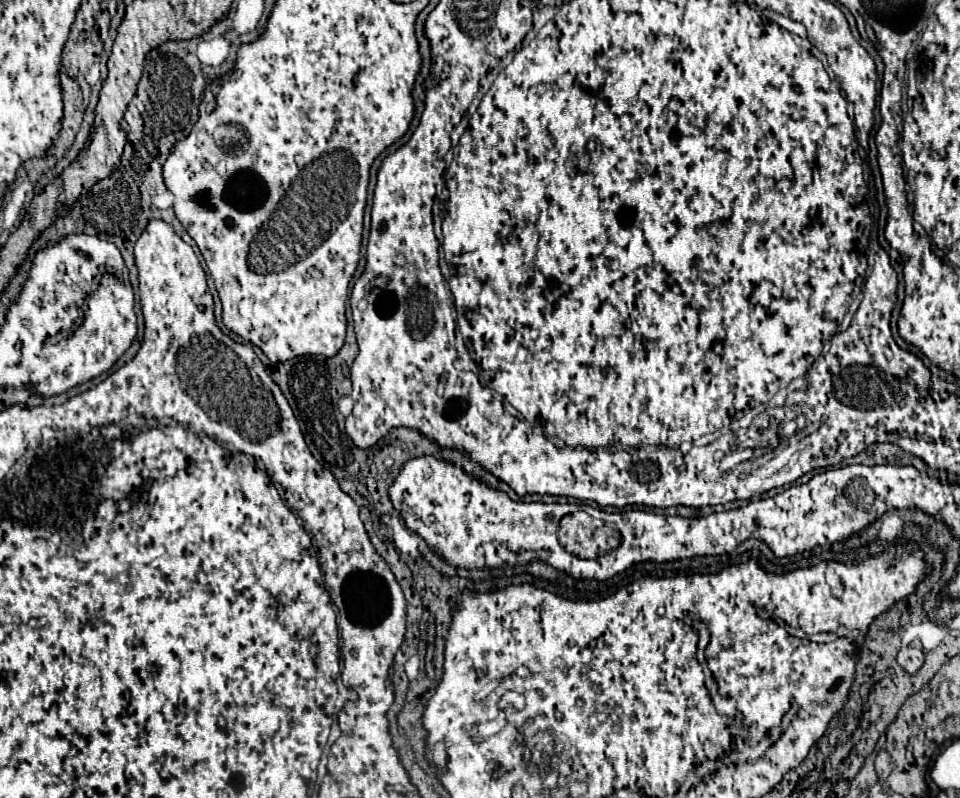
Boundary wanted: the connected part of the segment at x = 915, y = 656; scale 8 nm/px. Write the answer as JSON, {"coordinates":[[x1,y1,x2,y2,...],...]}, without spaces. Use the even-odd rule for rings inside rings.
{"coordinates":[[911,646,902,647,897,655,897,663,907,671,907,673,915,673,925,661,923,651]]}

